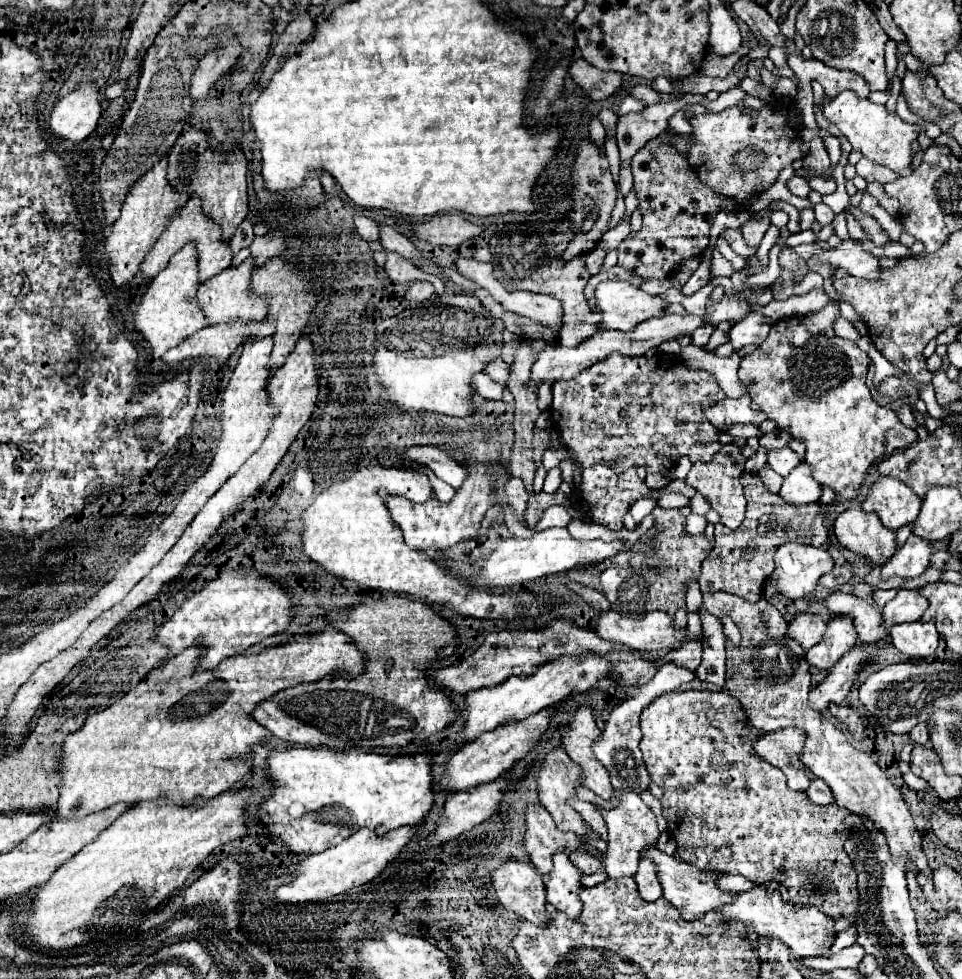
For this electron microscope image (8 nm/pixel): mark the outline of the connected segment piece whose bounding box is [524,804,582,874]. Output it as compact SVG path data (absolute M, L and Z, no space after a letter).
M530 804L526 808L524 848L540 874L548 874L552 870L552 854L564 850L566 846L576 848L582 844L578 842L576 834L560 832L542 804Z

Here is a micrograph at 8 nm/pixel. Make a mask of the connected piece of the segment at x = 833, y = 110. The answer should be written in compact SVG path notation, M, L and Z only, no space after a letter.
M850 90L832 98L822 108L822 114L828 122L832 122L840 130L840 134L844 134L848 138L848 142L852 144L854 150L862 152L864 158L878 162L894 172L902 172L904 168L910 166L912 154L914 154L910 144L912 144L912 140L916 140L916 136L920 132L918 126L900 120L896 114L890 114L880 104L872 104L868 98L854 96Z

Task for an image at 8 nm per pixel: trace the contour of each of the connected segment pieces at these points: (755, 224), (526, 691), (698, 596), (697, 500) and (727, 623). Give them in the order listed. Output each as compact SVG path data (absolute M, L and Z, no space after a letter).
M766 216L764 220L748 220L748 222L740 228L746 246L748 246L748 248L758 248L758 244L760 244L760 240L764 238L768 226L770 226L768 216Z
M584 654L578 658L564 656L560 660L550 660L546 664L540 664L538 670L530 676L512 676L500 686L470 692L466 696L468 718L462 726L462 730L456 734L456 744L474 742L474 738L478 738L484 732L496 730L504 722L528 718L530 714L536 714L542 708L558 704L572 690L584 692L584 690L596 686L596 682L602 678L608 678L608 674L610 674L610 662L606 662L604 656L598 656L598 654Z
M690 582L688 584L688 592L686 592L686 612L698 612L700 610L700 604L702 604L702 592L698 588L696 582Z
M696 494L694 498L690 498L690 508L694 514L706 516L706 512L710 510L710 502L706 502L706 498L702 498L702 494Z
M728 616L722 618L722 626L724 626L724 634L726 634L728 638L732 638L734 644L738 644L738 642L740 642L740 630L738 630L738 626L736 626Z

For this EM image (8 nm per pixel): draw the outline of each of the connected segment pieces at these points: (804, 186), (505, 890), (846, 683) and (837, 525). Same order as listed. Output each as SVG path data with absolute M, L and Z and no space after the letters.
M798 176L790 178L788 190L790 190L792 194L796 194L796 196L804 196L804 198L810 196L810 186L808 186L808 182L806 182L804 178L798 178Z
M506 860L492 872L492 886L504 908L516 912L532 924L544 924L548 918L544 880L530 862Z
M856 644L852 646L840 662L828 672L826 680L810 690L810 706L814 710L824 710L830 702L840 704L850 692L852 684L858 678L858 668L870 664L872 650L878 650L878 644Z
M856 506L856 508L848 508L848 510L844 510L842 514L838 514L838 516L834 518L834 534L836 534L838 542L840 542L844 548L862 554L864 558L870 560L872 566L876 566L876 564L884 564L884 562L894 554L896 532L886 530L886 526L882 526L878 514L874 514L874 512L866 512L866 510L862 510L860 506Z

